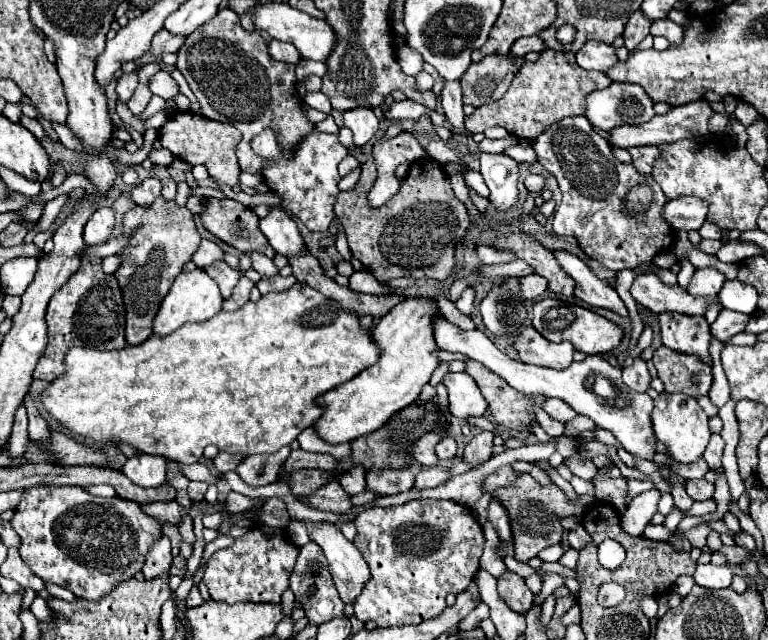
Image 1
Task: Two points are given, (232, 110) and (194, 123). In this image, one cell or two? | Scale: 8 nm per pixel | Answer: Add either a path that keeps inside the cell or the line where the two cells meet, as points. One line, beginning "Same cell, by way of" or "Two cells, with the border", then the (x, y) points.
Two cells, with the border (200, 113), (209, 120), (231, 124), (231, 126), (241, 131), (242, 138), (236, 153), (242, 171)

